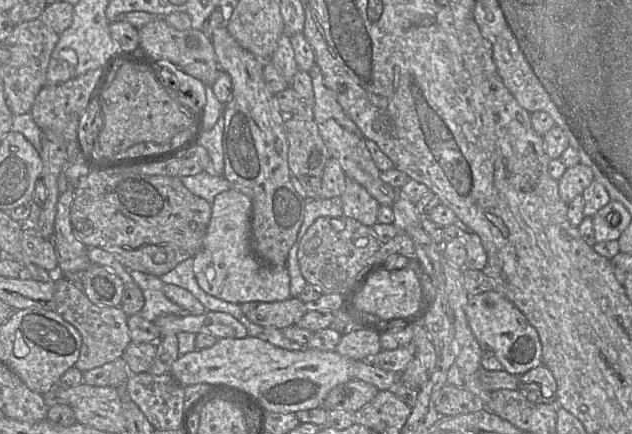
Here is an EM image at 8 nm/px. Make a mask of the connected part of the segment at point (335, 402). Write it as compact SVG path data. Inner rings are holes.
M350 379L333 388L320 407L326 410L342 409L356 412L370 402L378 392L379 390L372 384L358 379Z

